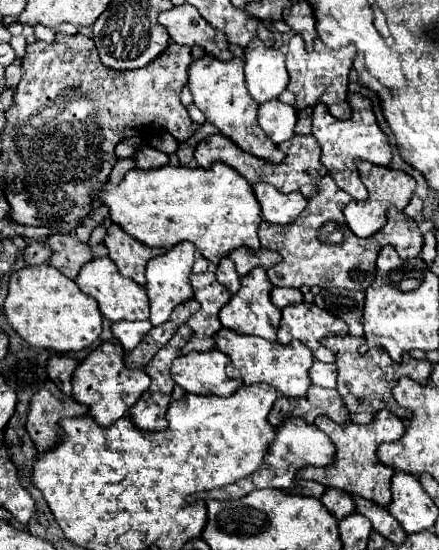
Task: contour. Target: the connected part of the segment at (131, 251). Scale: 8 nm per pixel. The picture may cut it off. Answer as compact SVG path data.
M117 224L109 226L105 246L109 248L109 258L117 264L119 272L125 278L131 278L137 284L145 286L145 266L151 258L159 254L159 250L137 242L133 236L125 234Z

